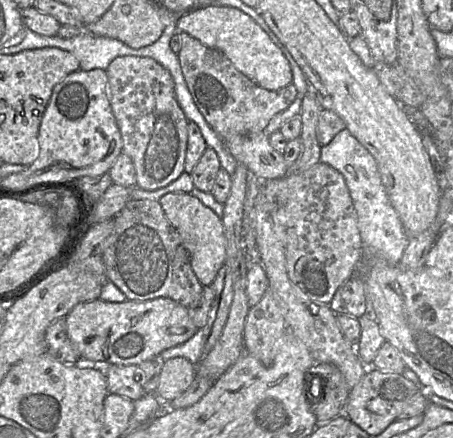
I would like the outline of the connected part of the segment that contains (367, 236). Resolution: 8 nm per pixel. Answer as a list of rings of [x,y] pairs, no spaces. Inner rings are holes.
[[[344,128],[332,141],[321,147],[320,161],[336,169],[344,177],[349,190],[363,245],[364,256],[398,265],[410,238],[405,233],[402,222],[390,203],[381,182],[377,163],[370,152]]]

